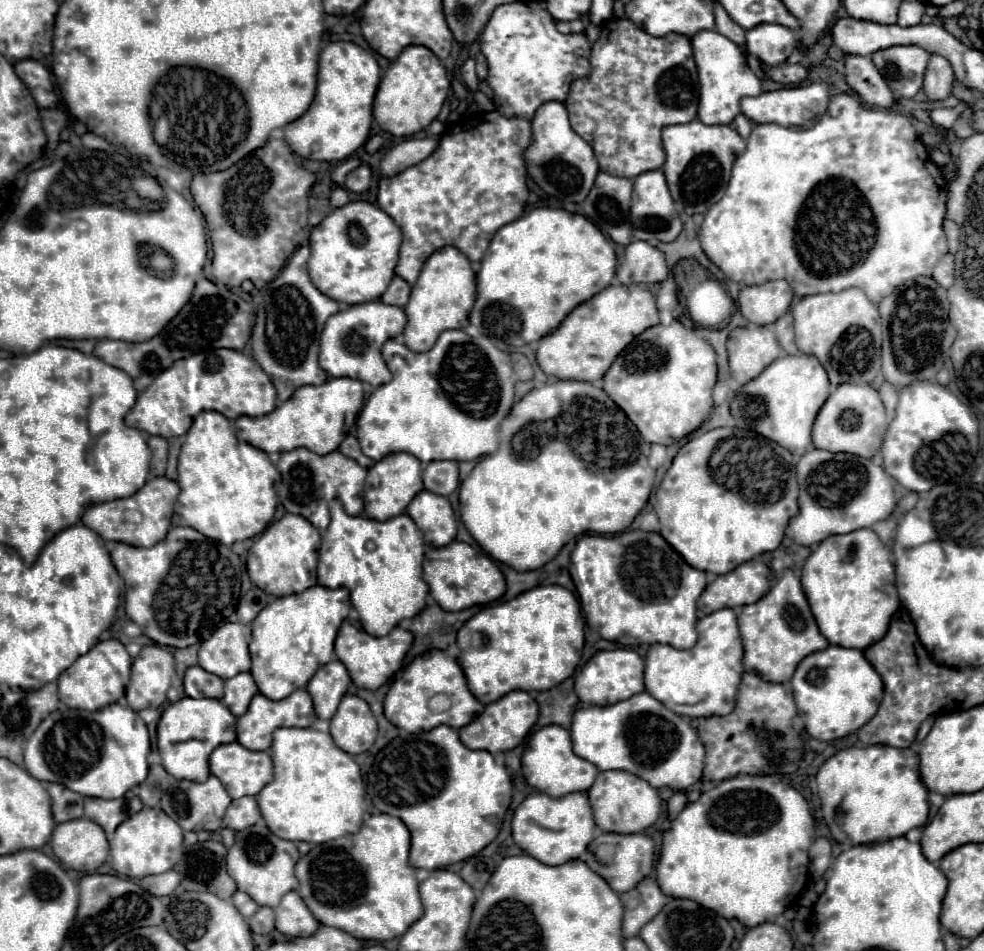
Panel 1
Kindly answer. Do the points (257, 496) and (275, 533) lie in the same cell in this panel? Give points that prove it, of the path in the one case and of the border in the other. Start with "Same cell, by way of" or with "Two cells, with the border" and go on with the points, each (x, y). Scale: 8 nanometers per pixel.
Two cells, with the border (253, 539), (256, 538), (256, 536), (259, 536), (270, 525), (270, 522), (273, 521)

